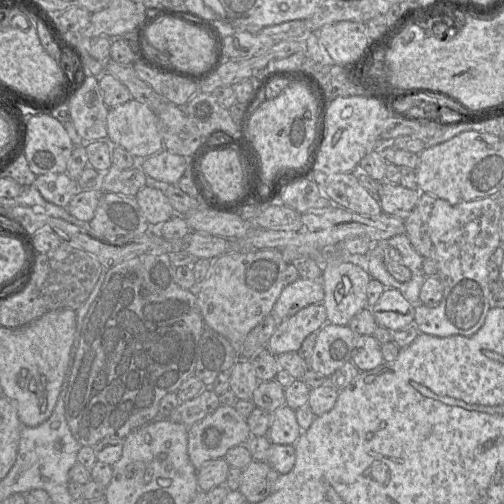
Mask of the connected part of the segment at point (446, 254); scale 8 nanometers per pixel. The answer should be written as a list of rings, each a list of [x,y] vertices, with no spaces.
[[[421,193],[419,200],[405,221],[405,234],[413,248],[424,258],[436,261],[438,277],[444,285],[442,300],[435,307],[417,305],[415,307],[414,326],[420,333],[437,337],[453,335],[470,336],[484,324],[491,308],[491,290],[488,260],[501,245],[500,216],[502,204],[495,197],[484,197],[452,205],[429,193]]]

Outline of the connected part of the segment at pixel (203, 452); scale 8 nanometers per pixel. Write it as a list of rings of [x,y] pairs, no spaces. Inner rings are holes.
[[[219,406],[213,413],[188,429],[187,450],[193,466],[200,469],[205,463],[222,459],[230,448],[245,445],[252,437],[247,420],[232,406]]]

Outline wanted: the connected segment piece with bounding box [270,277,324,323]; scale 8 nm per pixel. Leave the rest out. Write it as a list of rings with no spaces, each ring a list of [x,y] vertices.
[[[299,277],[283,288],[270,315],[276,320],[276,323],[281,323],[304,307],[323,303],[323,300],[324,288],[321,280],[309,280]]]

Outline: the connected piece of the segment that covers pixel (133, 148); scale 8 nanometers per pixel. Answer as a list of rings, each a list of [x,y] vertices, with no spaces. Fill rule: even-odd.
[[[135,100],[109,108],[109,140],[126,149],[137,160],[144,160],[164,149],[156,113]]]

